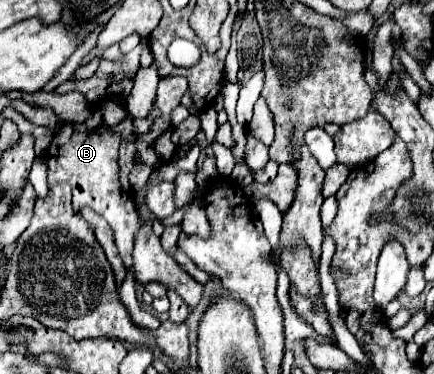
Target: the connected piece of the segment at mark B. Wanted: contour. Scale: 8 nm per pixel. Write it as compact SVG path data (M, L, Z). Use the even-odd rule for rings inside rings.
M184 77L160 79L156 101L154 101L154 109L160 111L160 117L154 117L154 119L146 117L152 123L148 133L138 133L134 125L134 117L124 107L124 103L114 101L114 99L110 101L104 99L92 105L92 113L84 123L72 125L72 133L70 133L70 123L66 123L56 133L56 137L52 139L46 151L48 189L54 189L58 183L68 183L72 187L74 213L80 213L84 207L90 207L100 217L104 217L110 229L114 231L114 243L126 267L132 267L134 237L140 227L140 215L138 215L134 189L128 181L128 175L136 165L162 167L164 163L176 157L178 145L172 141L174 125L170 121L170 115L180 105L180 99L186 89L188 89L188 81ZM138 139L148 145L138 145Z

